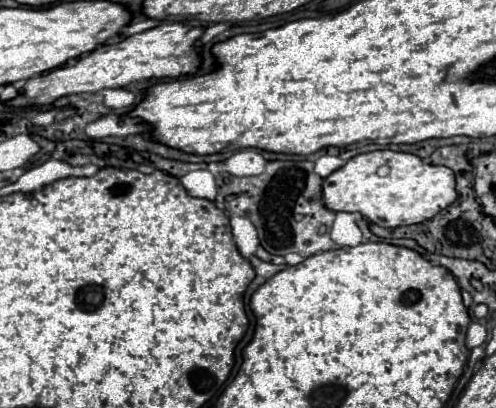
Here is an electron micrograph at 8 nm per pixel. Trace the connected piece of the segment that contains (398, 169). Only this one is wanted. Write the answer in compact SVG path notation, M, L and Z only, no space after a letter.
M375 150L357 154L323 180L323 202L329 210L359 212L363 218L369 218L373 224L383 228L425 222L453 204L455 198L453 170L447 166L427 164L409 152Z

